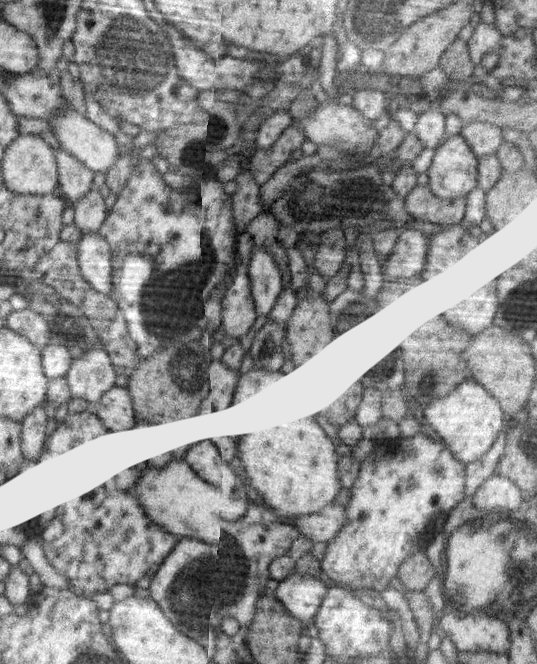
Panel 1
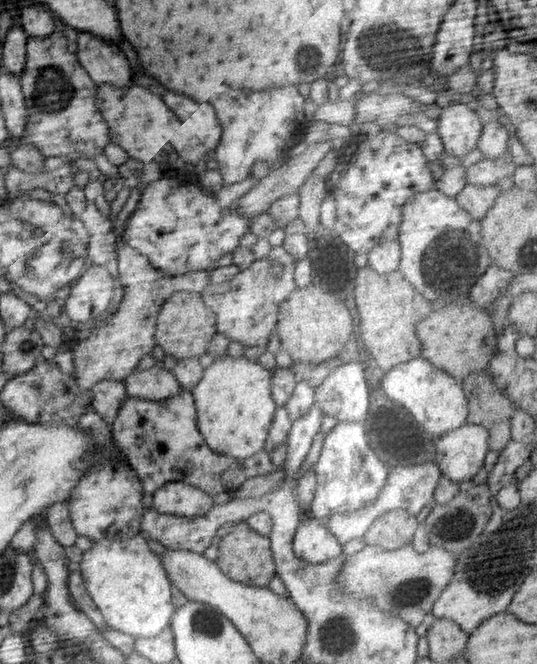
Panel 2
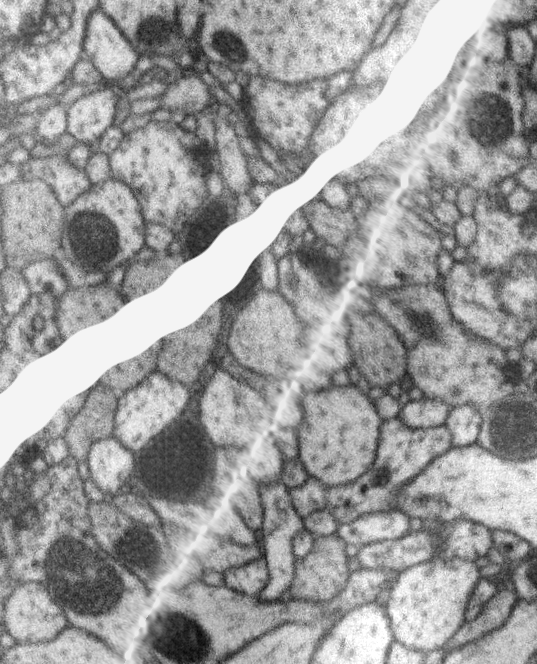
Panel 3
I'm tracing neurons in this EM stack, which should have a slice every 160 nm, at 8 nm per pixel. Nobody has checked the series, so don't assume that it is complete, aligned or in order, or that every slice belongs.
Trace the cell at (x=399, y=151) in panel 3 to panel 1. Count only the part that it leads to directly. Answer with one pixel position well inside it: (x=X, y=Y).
(x=125, y=59)

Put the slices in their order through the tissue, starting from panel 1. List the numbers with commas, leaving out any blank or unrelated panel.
1, 2, 3

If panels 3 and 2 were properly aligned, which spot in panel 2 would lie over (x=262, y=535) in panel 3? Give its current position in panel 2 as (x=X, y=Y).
(x=297, y=503)

